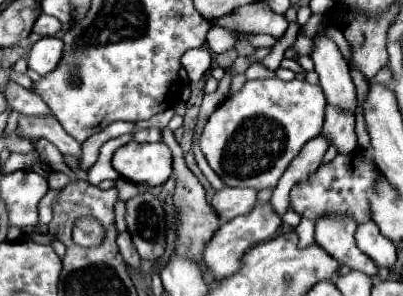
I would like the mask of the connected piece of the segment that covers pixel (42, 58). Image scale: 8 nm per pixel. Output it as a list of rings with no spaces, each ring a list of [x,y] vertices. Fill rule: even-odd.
[[[41,37],[33,43],[29,53],[29,67],[35,69],[39,75],[47,75],[53,71],[63,55],[63,41],[57,37]]]

